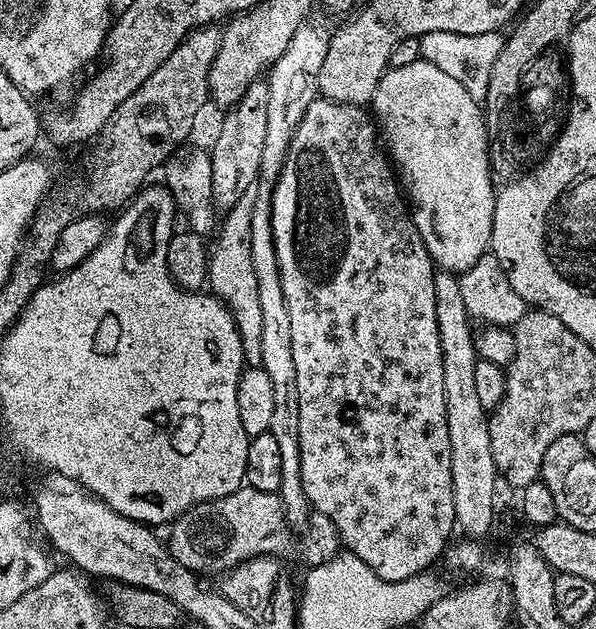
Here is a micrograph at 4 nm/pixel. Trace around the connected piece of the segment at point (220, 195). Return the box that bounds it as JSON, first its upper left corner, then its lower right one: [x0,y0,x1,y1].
[209,80,269,211]

